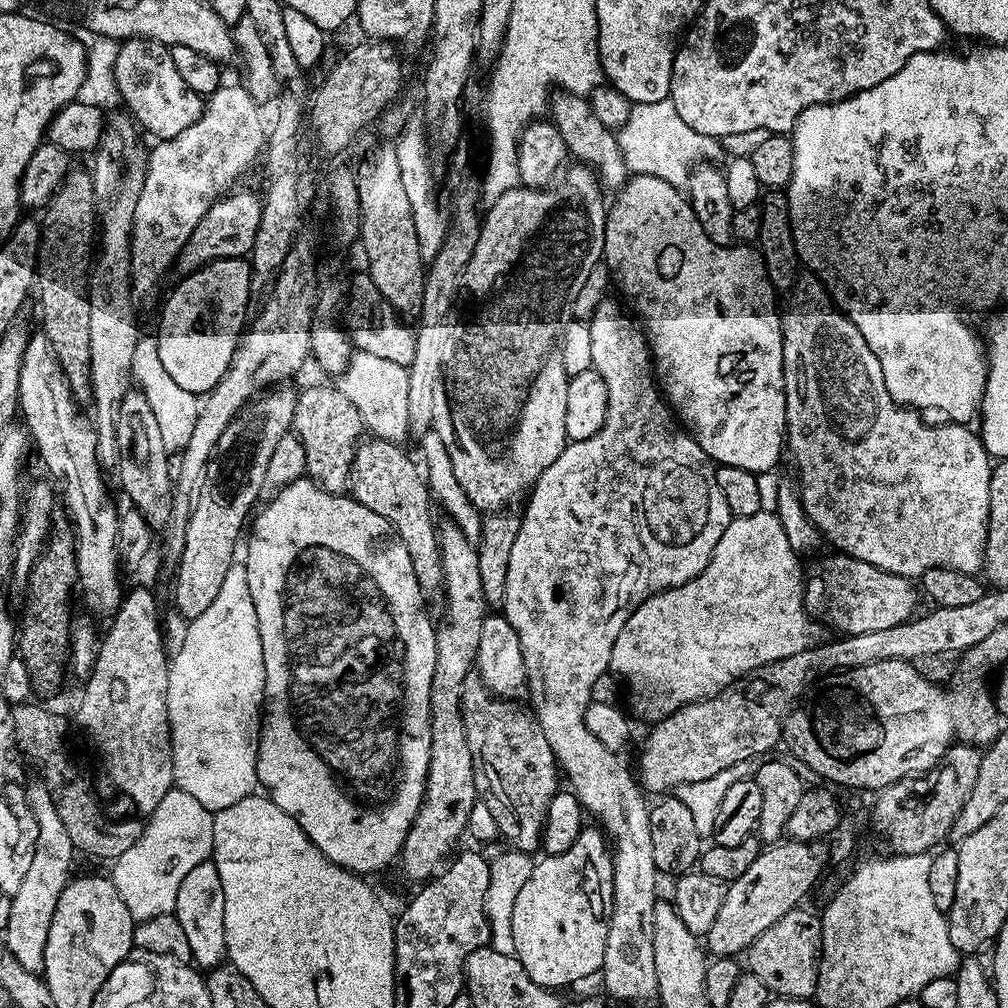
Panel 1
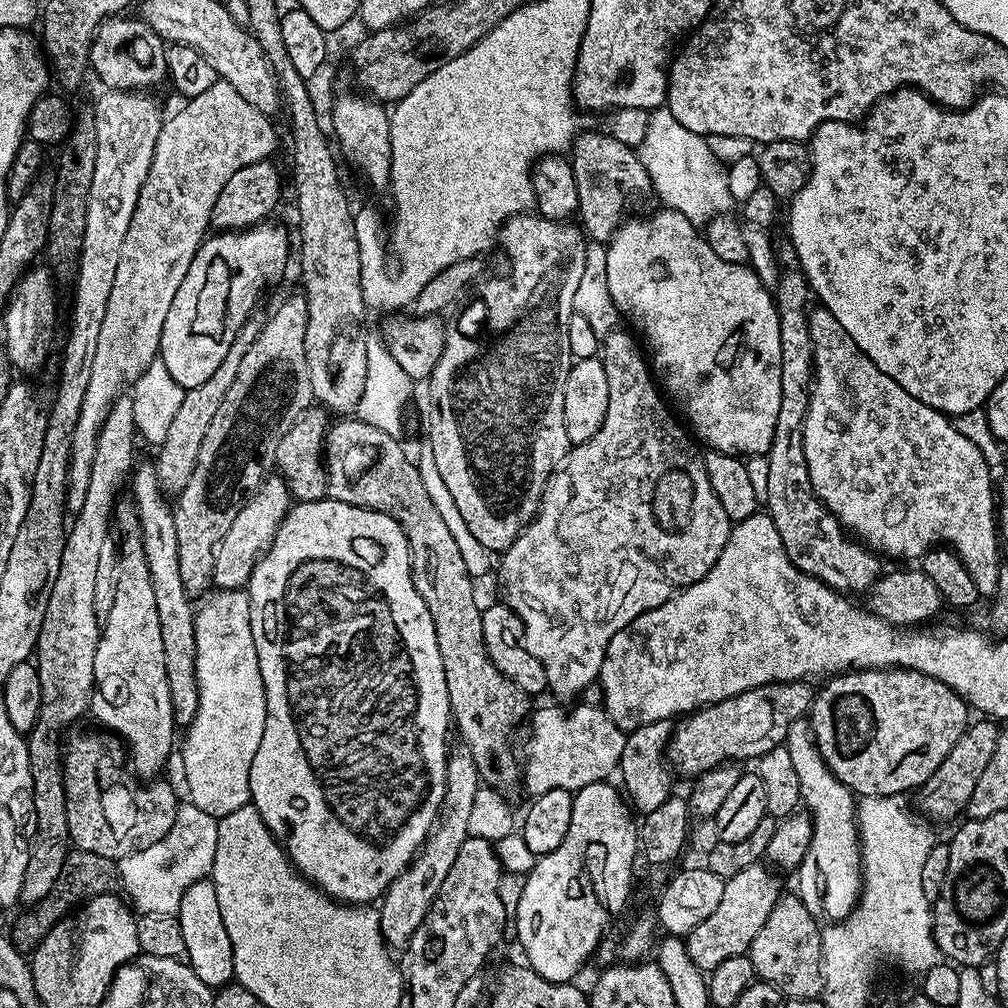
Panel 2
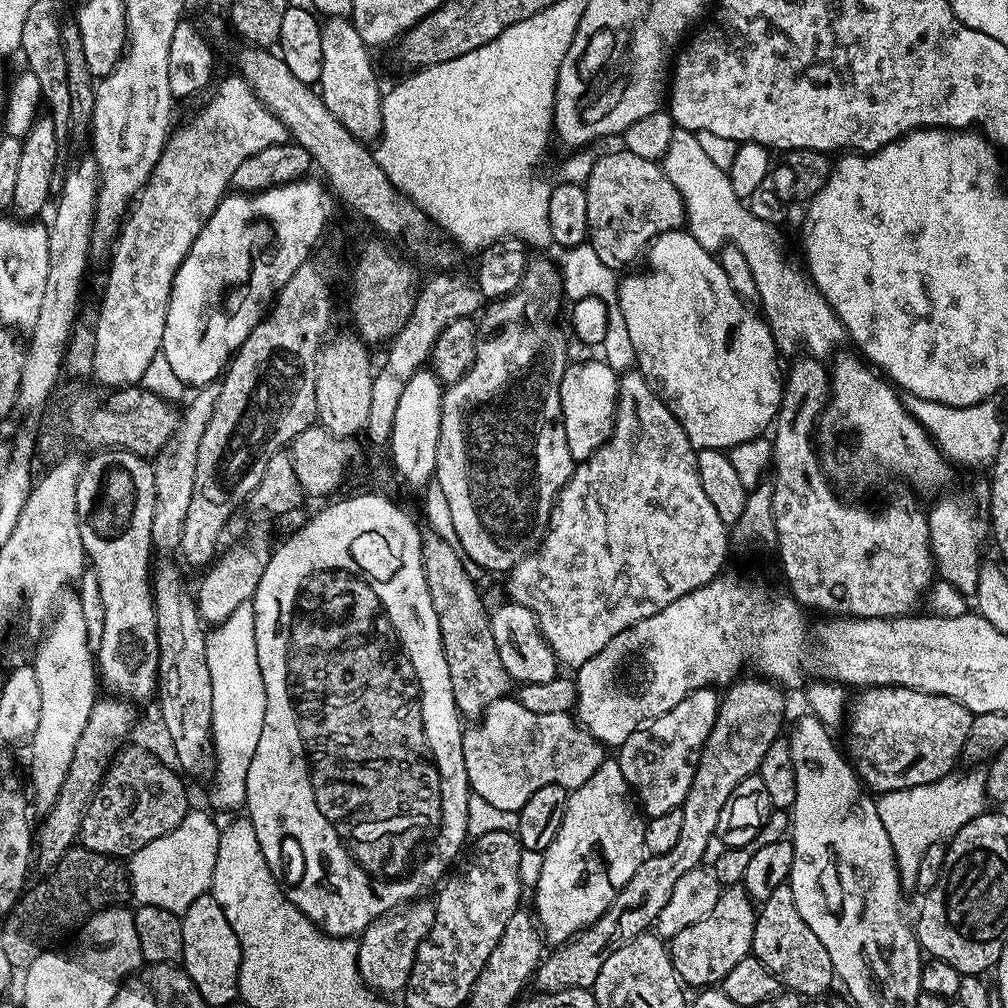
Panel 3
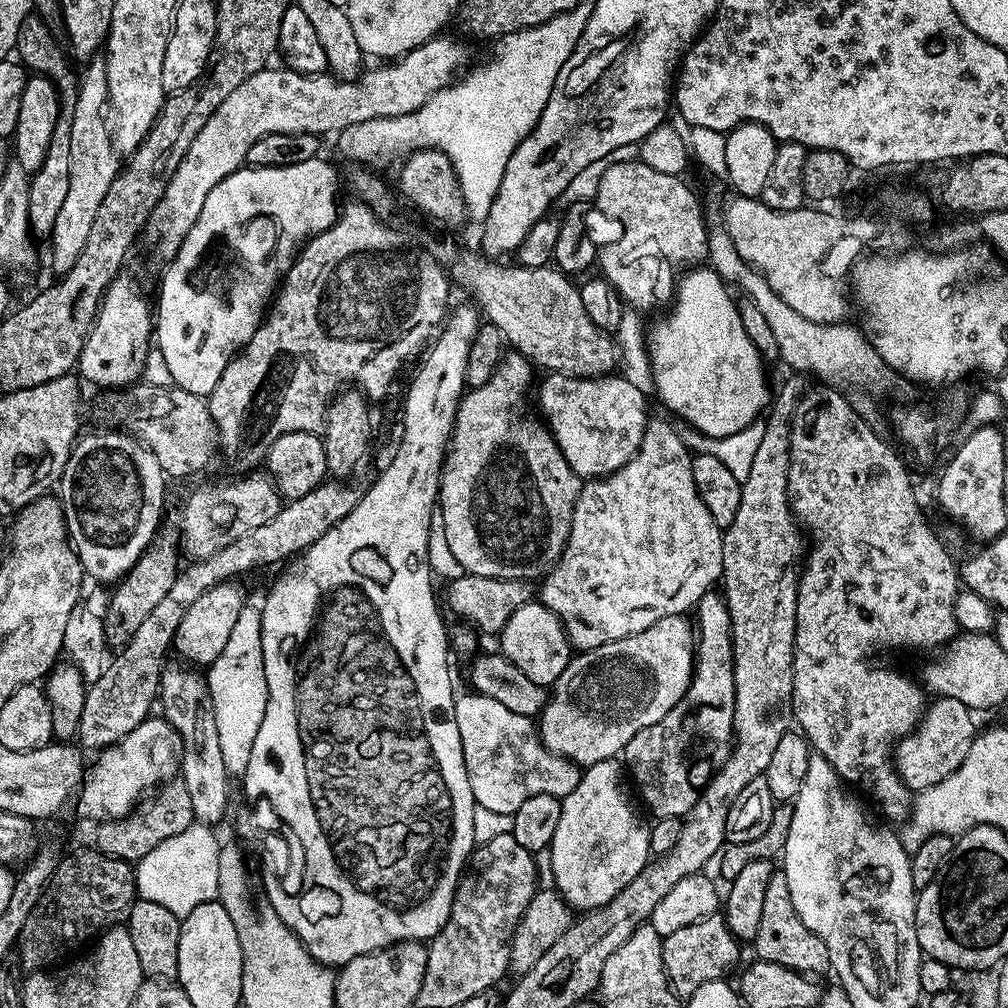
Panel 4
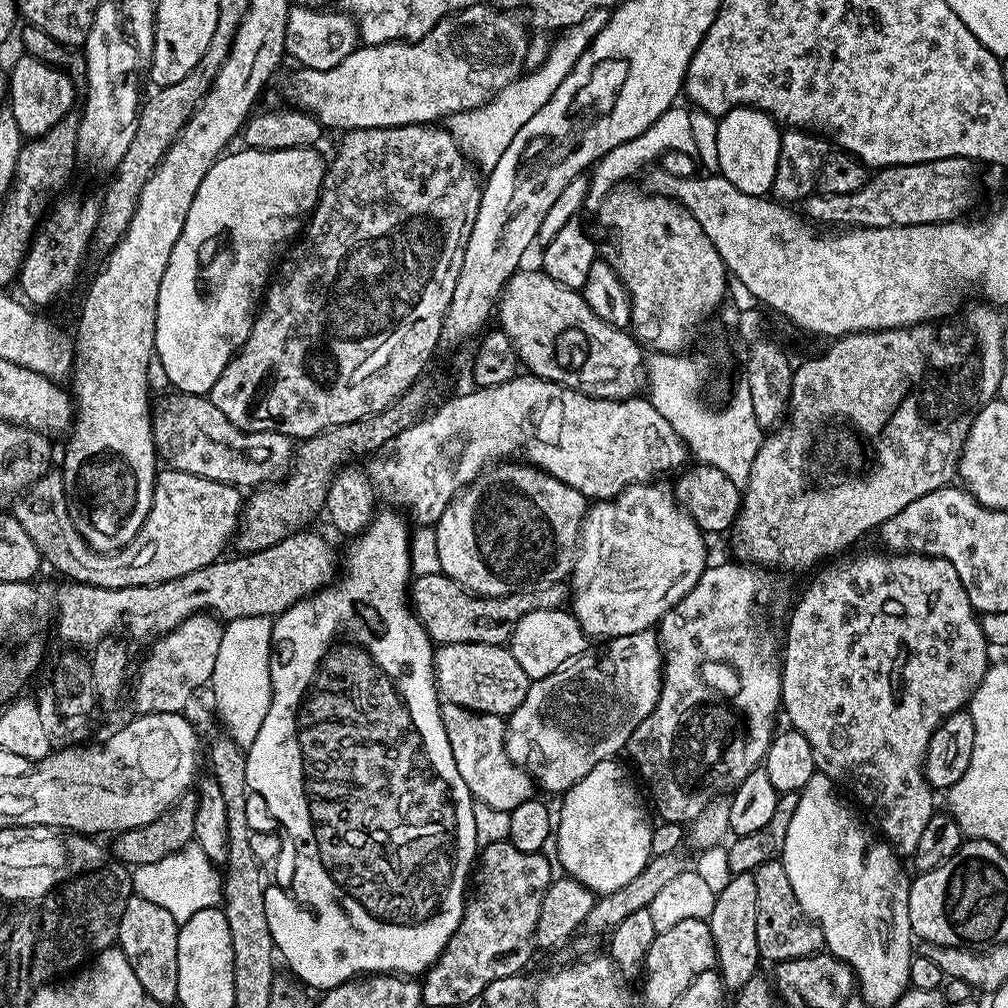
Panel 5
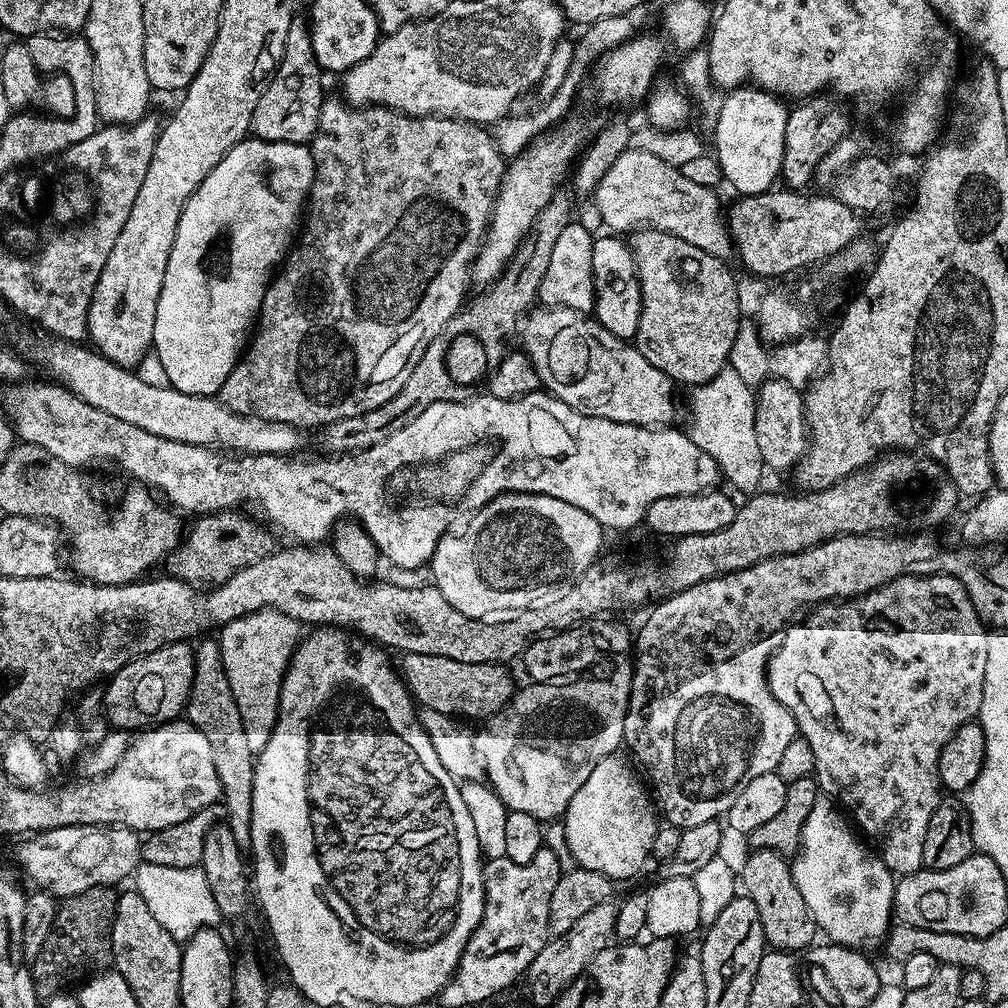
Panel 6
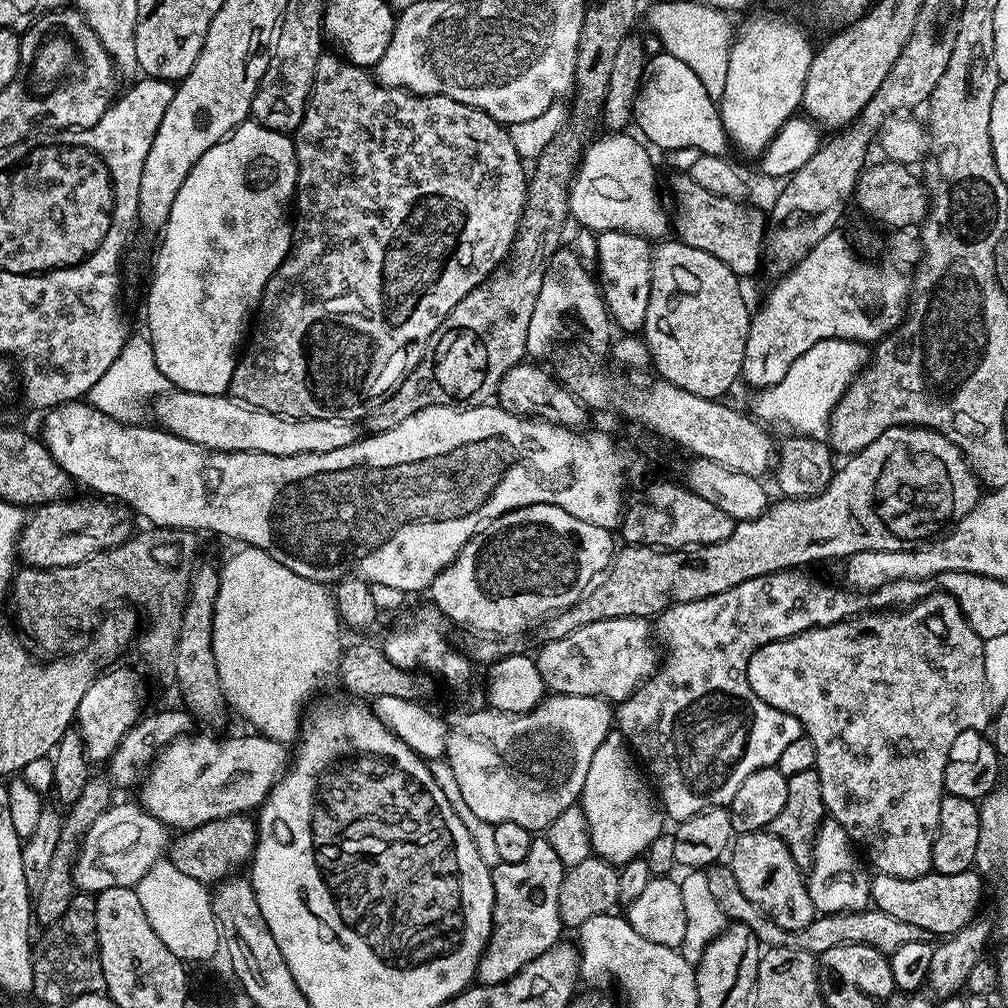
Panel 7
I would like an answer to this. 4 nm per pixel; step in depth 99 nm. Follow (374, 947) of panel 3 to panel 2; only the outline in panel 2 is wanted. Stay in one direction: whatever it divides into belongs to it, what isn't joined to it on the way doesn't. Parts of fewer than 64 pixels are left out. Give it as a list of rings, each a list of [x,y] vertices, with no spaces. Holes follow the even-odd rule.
[[[463,742],[457,745],[448,754],[446,790],[436,827],[429,832],[428,839],[424,841],[408,869],[398,874],[394,882],[390,882],[378,904],[384,942],[393,949],[397,948],[396,950],[403,949],[410,942],[414,930],[422,926],[426,914],[432,909],[438,890],[442,890],[442,882],[446,882],[446,874],[450,874],[450,866],[454,866],[454,858],[458,858],[458,850],[462,850],[462,842],[466,842],[469,836],[469,817],[473,811],[475,792],[481,788],[482,781],[480,772],[476,769],[474,754],[468,745]]]

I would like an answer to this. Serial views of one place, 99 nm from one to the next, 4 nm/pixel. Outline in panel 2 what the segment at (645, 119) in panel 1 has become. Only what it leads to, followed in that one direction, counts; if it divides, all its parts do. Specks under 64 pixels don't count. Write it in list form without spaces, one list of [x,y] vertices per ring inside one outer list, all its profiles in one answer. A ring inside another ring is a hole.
[[[667,106],[651,109],[646,134],[638,147],[642,166],[652,179],[655,199],[663,207],[682,214],[690,223],[703,226],[715,216],[722,216],[733,211],[734,201],[730,194],[727,167],[718,158],[714,158],[705,137],[686,130],[678,118]]]

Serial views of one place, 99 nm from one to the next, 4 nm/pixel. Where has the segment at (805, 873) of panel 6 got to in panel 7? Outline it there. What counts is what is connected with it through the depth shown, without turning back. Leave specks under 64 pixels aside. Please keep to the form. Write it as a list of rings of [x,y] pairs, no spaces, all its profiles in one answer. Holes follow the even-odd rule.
[[[825,819],[818,830],[814,846],[814,862],[806,876],[808,893],[817,913],[862,912],[869,907],[872,899],[872,881],[869,873],[864,873],[865,865],[862,860],[860,865],[859,859],[861,860],[861,857],[852,841],[848,839],[846,830],[842,830],[842,826],[838,826],[836,820]]]

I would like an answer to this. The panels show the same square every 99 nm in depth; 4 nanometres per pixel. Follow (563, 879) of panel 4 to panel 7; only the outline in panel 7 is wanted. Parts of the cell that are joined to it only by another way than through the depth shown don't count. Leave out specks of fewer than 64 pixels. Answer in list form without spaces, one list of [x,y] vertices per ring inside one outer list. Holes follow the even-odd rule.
[[[618,730],[609,731],[598,750],[594,750],[578,801],[588,823],[591,851],[617,866],[641,859],[647,853],[650,842],[665,831],[666,816],[658,807],[653,785],[638,764],[636,769],[635,763],[634,753],[624,735]]]

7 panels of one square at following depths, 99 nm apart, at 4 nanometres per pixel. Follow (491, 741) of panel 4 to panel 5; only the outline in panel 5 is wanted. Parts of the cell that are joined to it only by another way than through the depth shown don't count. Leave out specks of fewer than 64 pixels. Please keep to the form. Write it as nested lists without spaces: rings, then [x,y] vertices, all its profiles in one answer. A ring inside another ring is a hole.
[[[445,702],[440,705],[440,713],[442,726],[446,726],[446,738],[450,738],[450,750],[454,750],[458,774],[462,774],[466,786],[477,801],[510,813],[524,800],[533,799],[533,777],[521,765],[512,763],[504,751],[505,717],[472,712]]]

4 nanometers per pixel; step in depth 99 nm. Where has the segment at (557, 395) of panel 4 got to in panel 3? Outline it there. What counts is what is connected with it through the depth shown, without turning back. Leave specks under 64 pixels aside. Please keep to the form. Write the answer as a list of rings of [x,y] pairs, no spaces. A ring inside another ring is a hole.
[[[603,359],[584,360],[581,364],[569,363],[560,383],[560,418],[566,430],[573,461],[579,462],[593,456],[612,437],[616,421],[616,395],[620,389],[618,373]]]

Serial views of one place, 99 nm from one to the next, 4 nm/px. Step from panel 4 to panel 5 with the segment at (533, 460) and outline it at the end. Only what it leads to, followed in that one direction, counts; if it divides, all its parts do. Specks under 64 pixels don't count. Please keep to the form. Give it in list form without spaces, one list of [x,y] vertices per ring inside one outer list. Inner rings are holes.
[[[500,462],[495,466],[489,467],[487,470],[480,473],[479,478],[476,479],[473,484],[469,484],[467,488],[464,489],[463,492],[460,493],[459,496],[456,497],[455,500],[450,502],[450,506],[446,506],[446,510],[442,514],[442,518],[437,520],[434,525],[434,531],[436,531],[436,560],[438,563],[439,571],[443,572],[444,575],[448,576],[454,582],[458,582],[463,588],[470,593],[473,593],[478,596],[509,596],[510,594],[518,594],[519,592],[523,592],[525,594],[536,594],[539,593],[539,588],[541,590],[547,590],[550,588],[555,588],[557,586],[563,585],[565,581],[571,577],[572,567],[574,566],[574,562],[578,558],[578,545],[580,542],[580,528],[584,524],[584,516],[588,513],[588,509],[590,507],[590,501],[588,497],[582,495],[578,490],[574,490],[574,486],[566,486],[566,482],[562,482],[558,478],[554,478],[548,472],[541,472],[539,468],[533,468],[531,466],[525,466],[523,463],[515,462],[516,464],[504,464],[508,462]]]

